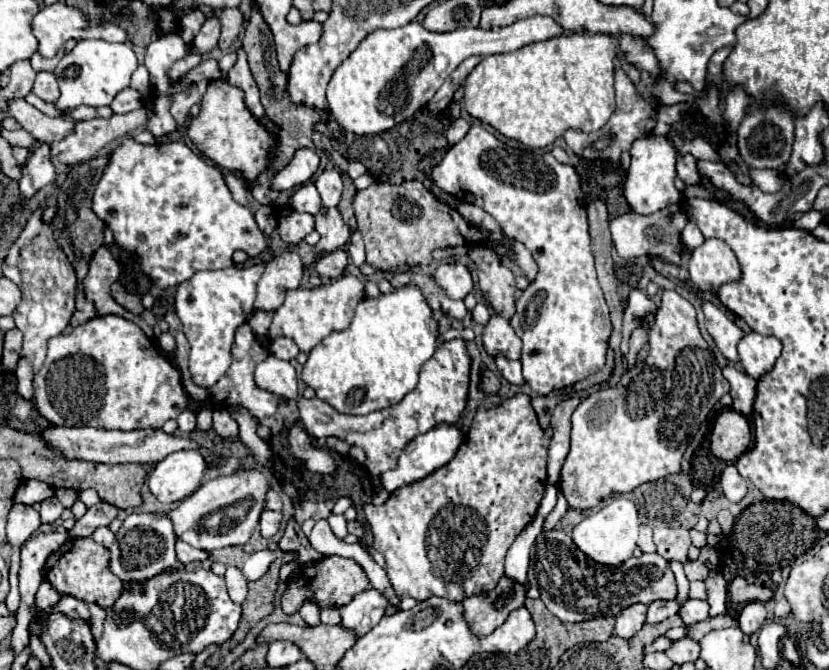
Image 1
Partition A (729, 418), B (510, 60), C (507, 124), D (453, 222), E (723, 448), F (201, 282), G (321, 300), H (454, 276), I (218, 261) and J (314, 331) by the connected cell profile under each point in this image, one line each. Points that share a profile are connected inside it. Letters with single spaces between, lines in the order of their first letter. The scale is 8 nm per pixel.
A E
B C
D
F
G J
H
I

